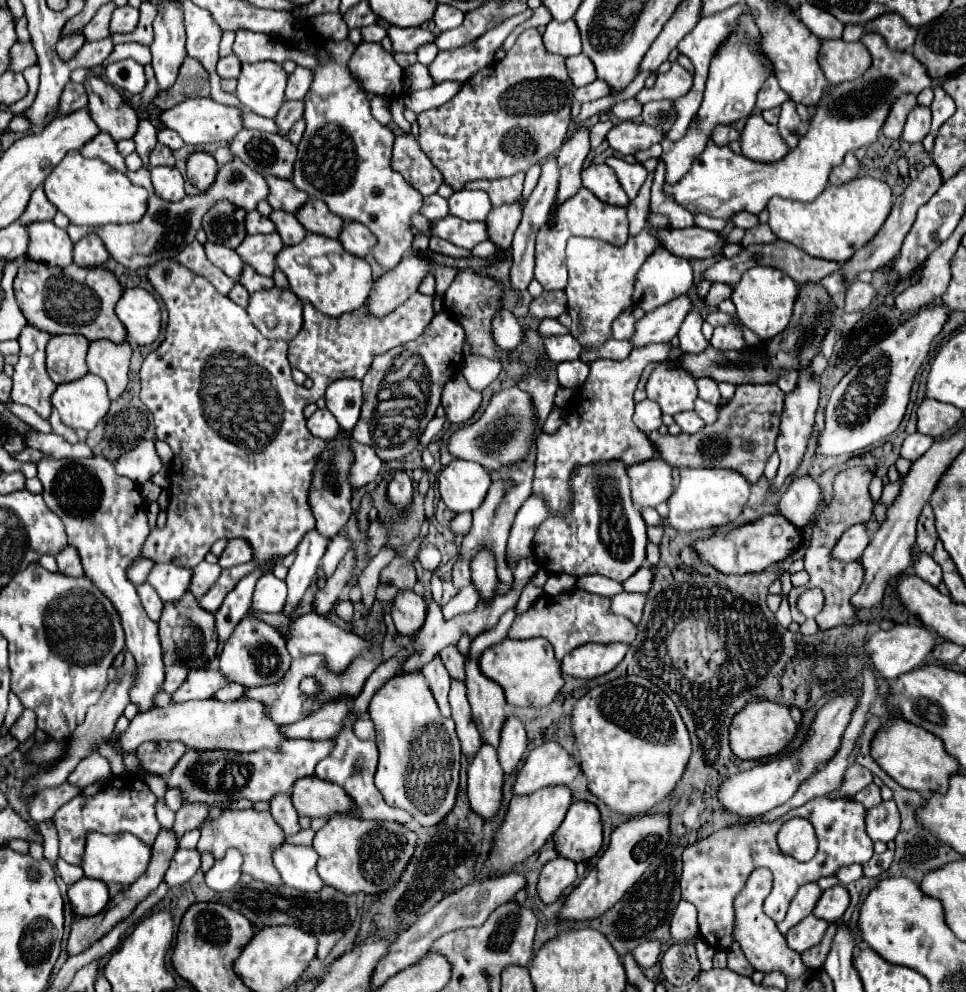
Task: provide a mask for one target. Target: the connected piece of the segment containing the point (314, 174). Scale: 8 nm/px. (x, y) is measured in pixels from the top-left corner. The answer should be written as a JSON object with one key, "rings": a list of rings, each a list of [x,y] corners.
{"rings":[[[350,40],[338,44],[324,42],[334,56],[332,62],[322,62],[314,70],[314,82],[304,96],[306,132],[298,144],[298,160],[294,164],[294,186],[312,198],[328,204],[342,218],[362,222],[376,236],[376,246],[370,256],[386,270],[400,264],[410,252],[414,234],[410,218],[420,212],[422,196],[404,176],[392,170],[394,134],[370,114],[370,98],[360,92],[348,72],[348,58],[354,52]]]}

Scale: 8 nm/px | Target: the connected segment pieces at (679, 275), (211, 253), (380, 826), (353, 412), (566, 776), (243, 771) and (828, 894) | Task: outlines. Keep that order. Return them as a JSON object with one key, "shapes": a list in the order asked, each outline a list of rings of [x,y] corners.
{"shapes":[[[[656,248],[648,260],[644,262],[644,266],[638,270],[636,276],[636,288],[634,288],[634,304],[644,308],[644,312],[650,312],[662,304],[668,304],[672,298],[688,294],[688,290],[694,286],[694,272],[692,266],[686,258],[680,258],[672,252],[668,252],[666,248]]],[[[204,244],[204,250],[206,250],[206,256],[208,260],[218,266],[222,272],[226,272],[230,278],[238,280],[240,274],[242,274],[242,268],[244,268],[244,262],[240,260],[240,256],[232,250],[232,248],[226,248],[226,246],[220,246],[220,244]]],[[[334,814],[328,824],[314,836],[314,850],[318,852],[318,874],[324,884],[352,896],[358,892],[376,896],[396,886],[396,880],[406,872],[414,852],[418,836],[406,824],[360,820],[354,816]]],[[[352,378],[336,380],[326,388],[326,408],[336,416],[342,430],[350,432],[362,410],[362,384]]],[[[550,740],[528,754],[514,784],[514,794],[530,794],[552,784],[568,786],[580,772],[580,762],[556,740]]],[[[294,738],[286,740],[280,752],[260,750],[252,754],[238,754],[238,752],[192,752],[180,758],[174,766],[172,774],[168,776],[168,786],[178,786],[184,792],[186,802],[206,802],[216,804],[224,800],[240,800],[248,798],[252,802],[258,800],[272,800],[276,794],[288,794],[294,780],[312,776],[316,764],[328,756],[334,748],[334,740],[306,740]]],[[[834,886],[830,890],[824,890],[820,900],[814,906],[814,916],[822,918],[826,922],[836,922],[842,918],[842,914],[846,912],[850,904],[850,894],[844,886]]]]}

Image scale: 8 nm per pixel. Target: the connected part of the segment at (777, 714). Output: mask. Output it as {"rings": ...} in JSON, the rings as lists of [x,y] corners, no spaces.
{"rings":[[[754,698],[740,712],[736,712],[730,724],[730,748],[740,760],[768,758],[778,754],[792,740],[794,732],[796,732],[796,722],[792,720],[790,710],[786,706],[774,704],[766,698]]]}

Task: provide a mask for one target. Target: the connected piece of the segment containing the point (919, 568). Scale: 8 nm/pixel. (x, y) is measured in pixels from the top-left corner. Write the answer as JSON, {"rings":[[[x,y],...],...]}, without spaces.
{"rings":[[[920,554],[920,558],[914,564],[914,572],[934,588],[938,588],[938,584],[942,582],[942,568],[928,554]]]}

